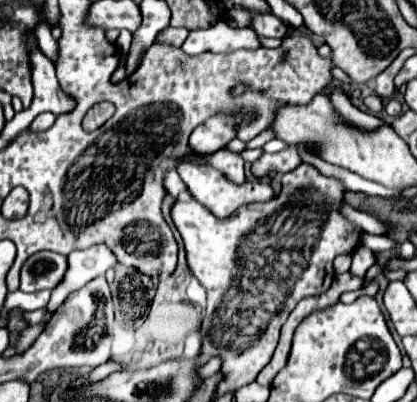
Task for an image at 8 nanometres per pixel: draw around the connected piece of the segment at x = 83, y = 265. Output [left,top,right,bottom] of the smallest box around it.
[44,244,116,322]

